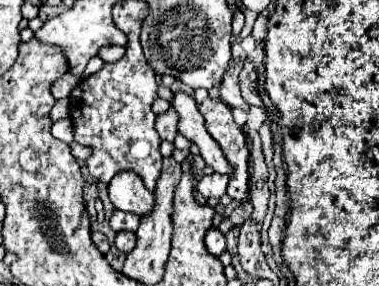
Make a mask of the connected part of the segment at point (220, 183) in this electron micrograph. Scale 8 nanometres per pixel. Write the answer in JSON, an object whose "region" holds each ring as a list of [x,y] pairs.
{"region":[[[211,173],[211,175],[205,175],[199,185],[197,185],[197,191],[209,199],[209,197],[215,197],[219,199],[221,195],[225,195],[225,189],[227,189],[227,183],[229,183],[229,177],[227,175],[219,175],[219,173]]]}

